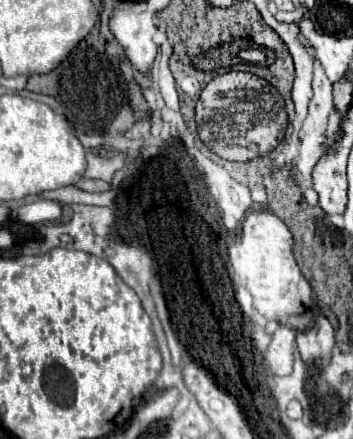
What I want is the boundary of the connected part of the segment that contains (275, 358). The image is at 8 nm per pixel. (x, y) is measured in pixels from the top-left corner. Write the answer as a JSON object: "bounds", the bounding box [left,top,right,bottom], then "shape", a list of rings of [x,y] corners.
{"bounds":[265,327,295,375],"shape":[[[277,327],[269,351],[265,353],[265,361],[273,375],[289,375],[293,371],[293,345],[295,331],[289,327]]]}

